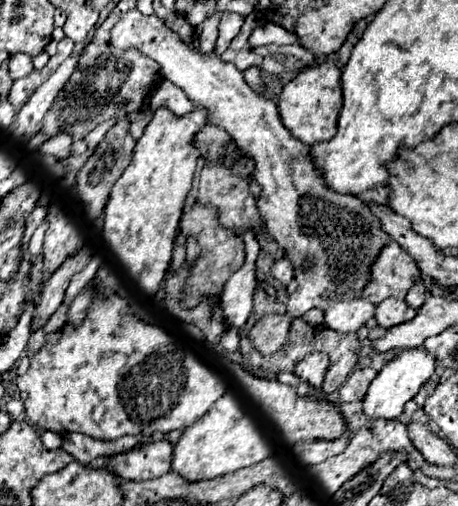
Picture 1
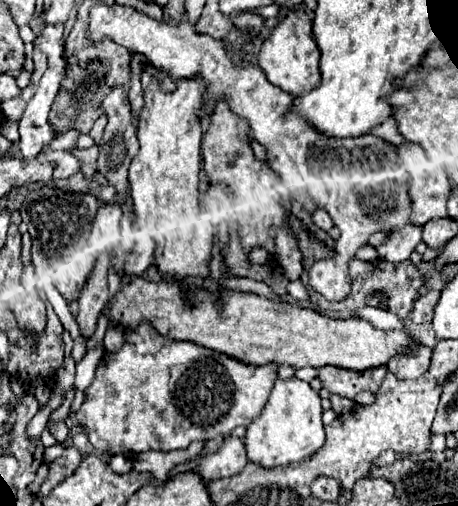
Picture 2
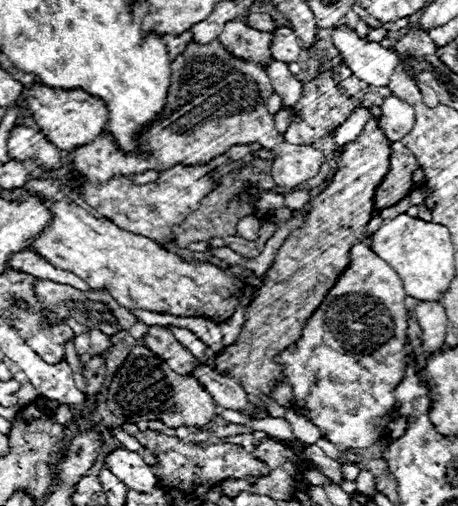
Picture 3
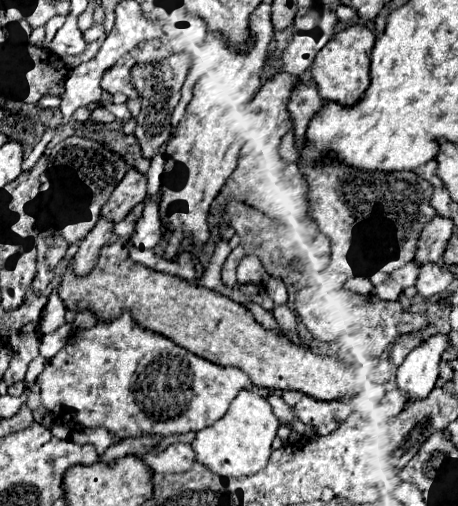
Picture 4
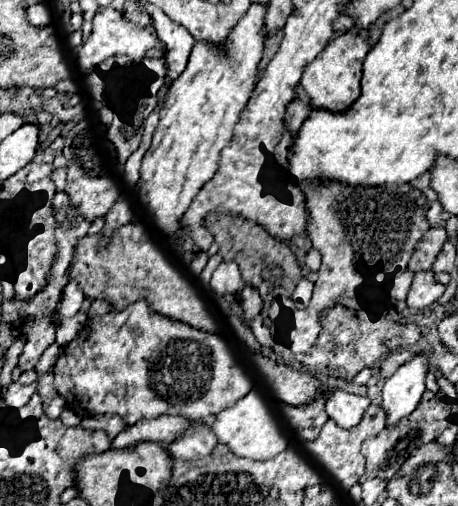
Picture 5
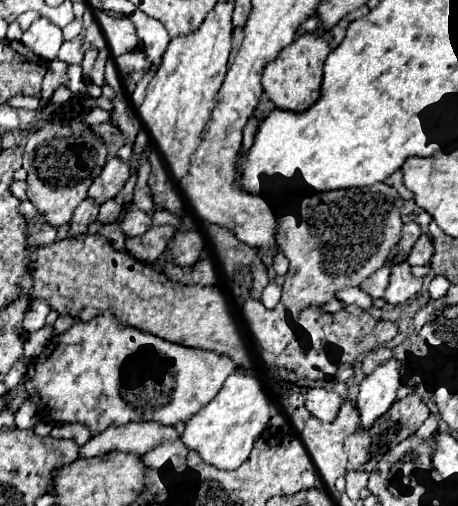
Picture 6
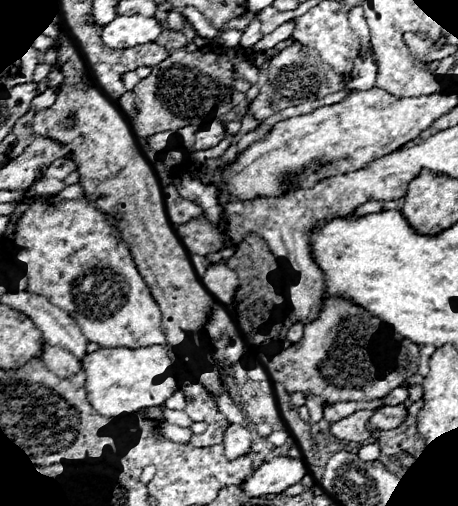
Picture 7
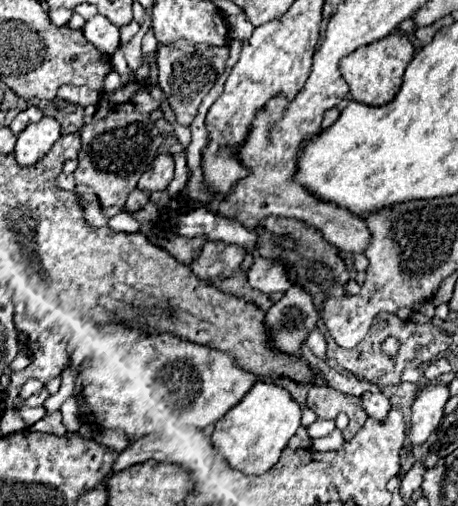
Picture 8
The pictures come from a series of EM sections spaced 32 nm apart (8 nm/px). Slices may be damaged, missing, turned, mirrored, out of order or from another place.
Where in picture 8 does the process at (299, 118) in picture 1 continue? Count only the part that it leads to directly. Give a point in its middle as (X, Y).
(375, 73)

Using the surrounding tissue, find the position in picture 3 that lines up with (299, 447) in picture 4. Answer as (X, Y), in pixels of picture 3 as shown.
(430, 192)

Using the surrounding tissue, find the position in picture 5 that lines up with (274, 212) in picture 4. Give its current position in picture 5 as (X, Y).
(255, 216)

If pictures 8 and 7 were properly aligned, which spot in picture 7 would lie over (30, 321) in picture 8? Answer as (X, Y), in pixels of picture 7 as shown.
(28, 132)

